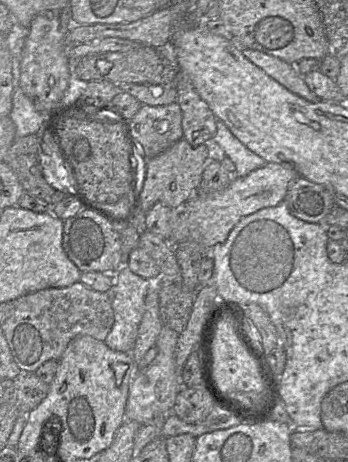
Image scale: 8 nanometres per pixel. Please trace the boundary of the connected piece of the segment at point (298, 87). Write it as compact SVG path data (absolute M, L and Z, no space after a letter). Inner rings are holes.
M243 49L242 53L250 62L261 68L267 75L289 91L309 102L316 103L321 101L306 85L303 76L298 73L295 65L257 50Z

